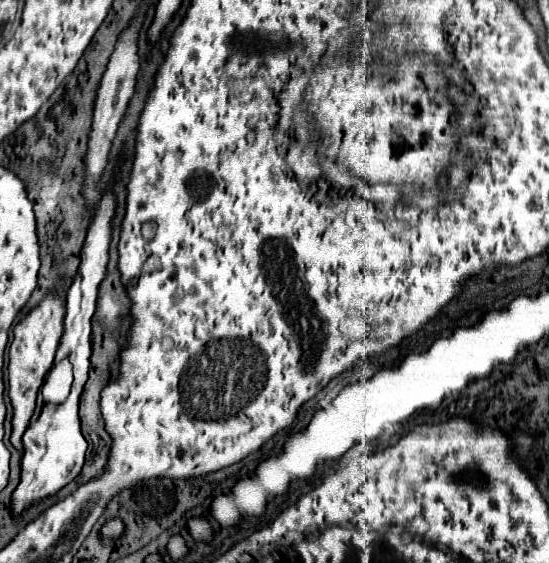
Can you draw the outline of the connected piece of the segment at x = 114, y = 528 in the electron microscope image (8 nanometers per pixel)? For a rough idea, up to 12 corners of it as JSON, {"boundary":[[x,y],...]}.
{"boundary":[[114,518],[102,528],[104,540],[120,536],[122,520]]}

